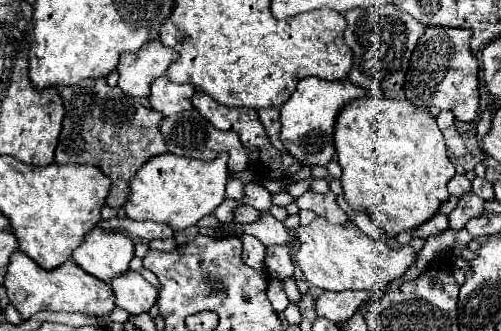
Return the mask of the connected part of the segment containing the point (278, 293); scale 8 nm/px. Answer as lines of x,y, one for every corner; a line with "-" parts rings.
277,278
269,281
267,297
277,313
283,312
290,304
286,293
282,290
282,283

